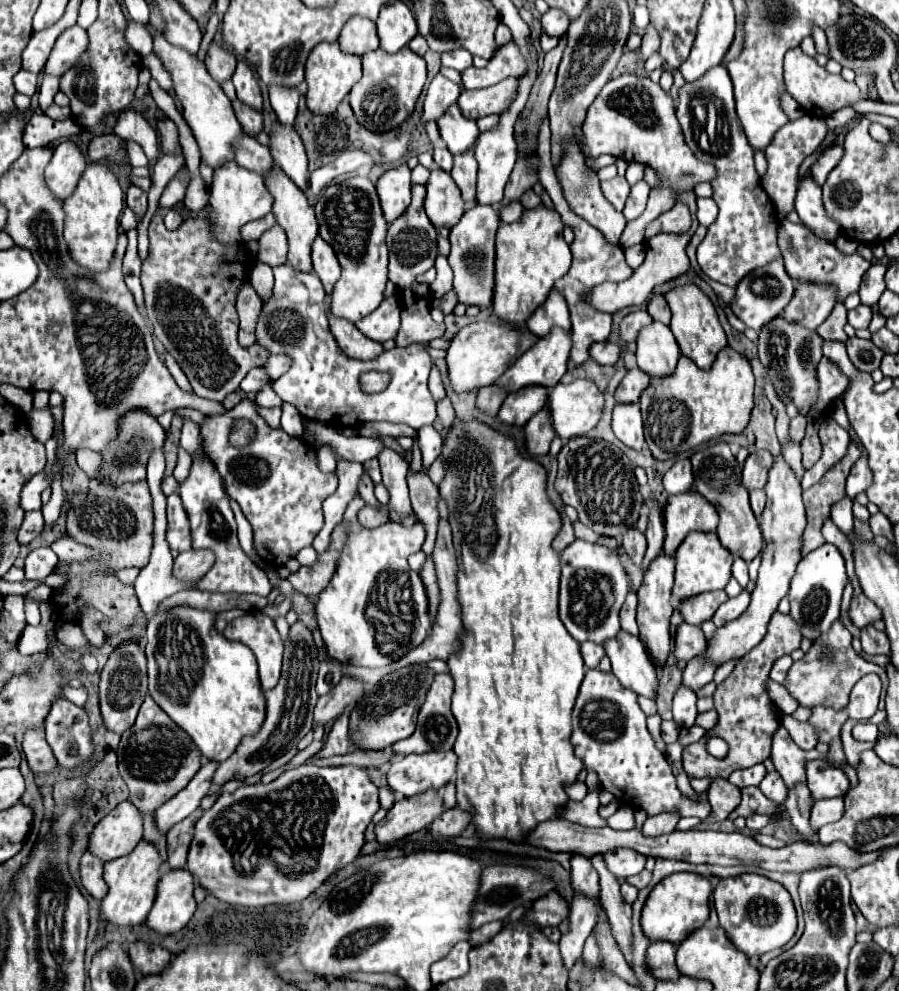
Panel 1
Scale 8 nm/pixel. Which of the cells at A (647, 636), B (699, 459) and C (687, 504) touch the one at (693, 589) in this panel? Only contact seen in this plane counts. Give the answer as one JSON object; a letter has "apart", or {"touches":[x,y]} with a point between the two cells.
{"A":{"touches":[673,583]},"B":{"touches":[724,545]},"C":{"touches":[689,533]}}

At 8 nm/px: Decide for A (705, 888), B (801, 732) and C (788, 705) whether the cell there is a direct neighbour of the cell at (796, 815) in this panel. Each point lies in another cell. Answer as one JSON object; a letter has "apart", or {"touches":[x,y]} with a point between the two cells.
{"A":"apart","B":"apart","C":"apart"}

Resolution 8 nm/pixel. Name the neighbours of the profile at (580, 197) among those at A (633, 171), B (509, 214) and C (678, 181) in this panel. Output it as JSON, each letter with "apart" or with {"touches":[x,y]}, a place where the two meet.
{"A":"apart","B":"apart","C":{"touches":[622,232]}}

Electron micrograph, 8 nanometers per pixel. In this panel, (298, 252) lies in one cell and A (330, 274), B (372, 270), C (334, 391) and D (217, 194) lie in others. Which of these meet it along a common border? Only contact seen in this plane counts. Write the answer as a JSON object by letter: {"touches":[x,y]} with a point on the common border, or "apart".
{"A":{"touches":[311,252]},"B":{"touches":[316,219]},"C":{"touches":[297,269]},"D":{"touches":[268,193]}}

